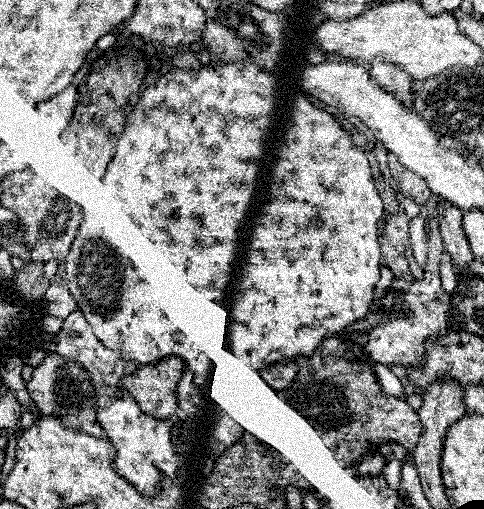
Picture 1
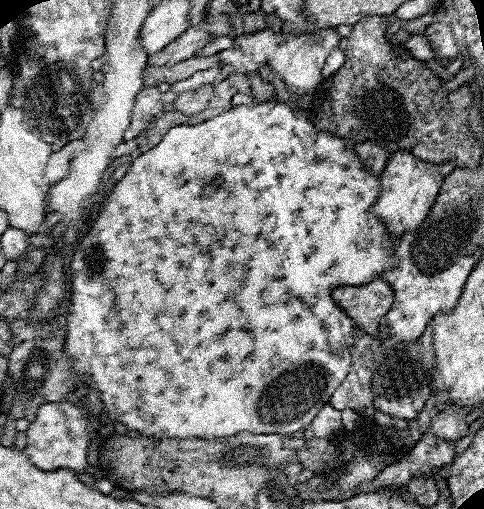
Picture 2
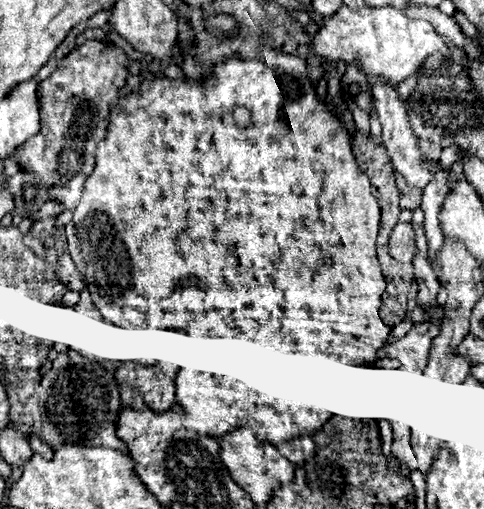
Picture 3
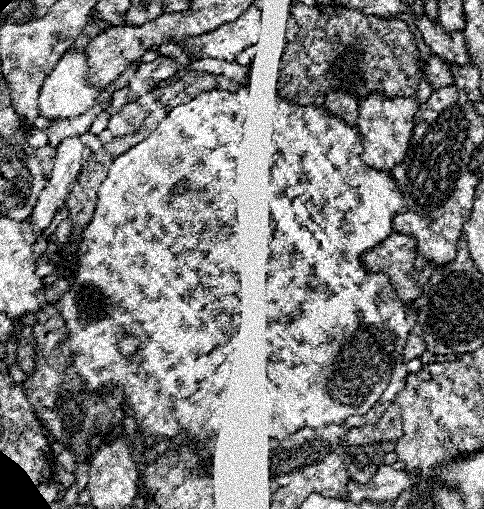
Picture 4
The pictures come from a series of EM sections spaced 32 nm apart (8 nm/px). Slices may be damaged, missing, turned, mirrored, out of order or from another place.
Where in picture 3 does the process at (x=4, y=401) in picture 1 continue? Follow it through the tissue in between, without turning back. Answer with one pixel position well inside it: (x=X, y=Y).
(x=15, y=449)

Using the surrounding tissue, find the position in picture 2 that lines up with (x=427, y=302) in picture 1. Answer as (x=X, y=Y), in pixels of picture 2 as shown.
(x=247, y=54)

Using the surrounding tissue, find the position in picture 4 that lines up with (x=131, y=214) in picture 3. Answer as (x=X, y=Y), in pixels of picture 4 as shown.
(x=308, y=371)

